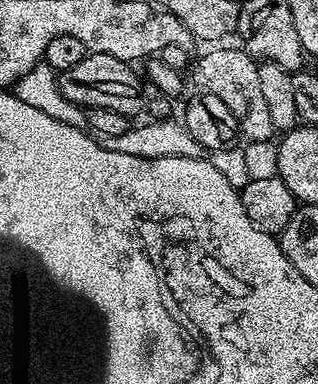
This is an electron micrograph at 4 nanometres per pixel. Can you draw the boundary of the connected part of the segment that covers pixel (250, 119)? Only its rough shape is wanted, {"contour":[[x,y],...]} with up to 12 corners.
{"contour":[[246,48],[194,58],[198,88],[225,102],[248,142],[277,131]]}

